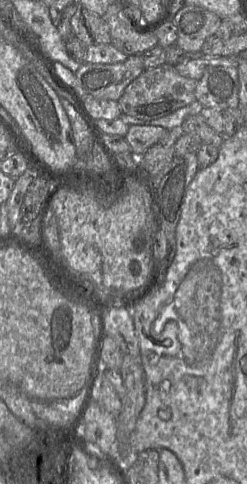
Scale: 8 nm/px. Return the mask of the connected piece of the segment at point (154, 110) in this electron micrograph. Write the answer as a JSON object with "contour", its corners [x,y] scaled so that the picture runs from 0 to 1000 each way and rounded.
{"contour":[[[664,130],[579,147],[502,186],[478,207],[490,229],[571,248],[611,248],[684,238],[794,209],[802,167],[737,157],[700,134]]]}

